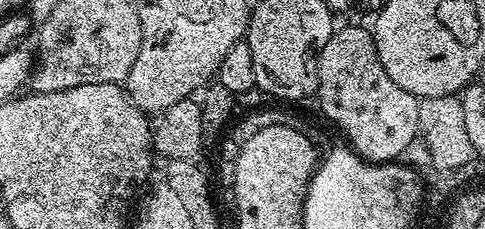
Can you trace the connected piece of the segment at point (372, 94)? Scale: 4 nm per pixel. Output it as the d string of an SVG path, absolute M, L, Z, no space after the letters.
M358 25L335 28L318 56L316 97L322 100L327 119L335 121L346 132L349 148L368 161L393 162L419 136L419 98L388 79L369 28L361 29Z

